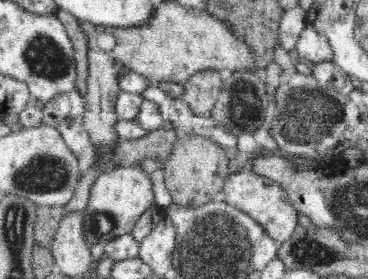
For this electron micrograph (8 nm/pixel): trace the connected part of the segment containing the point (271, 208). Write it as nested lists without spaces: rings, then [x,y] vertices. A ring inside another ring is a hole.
[[[250,171],[229,174],[224,181],[221,199],[260,223],[278,242],[285,243],[295,231],[297,209],[289,201],[285,188],[277,181]]]

